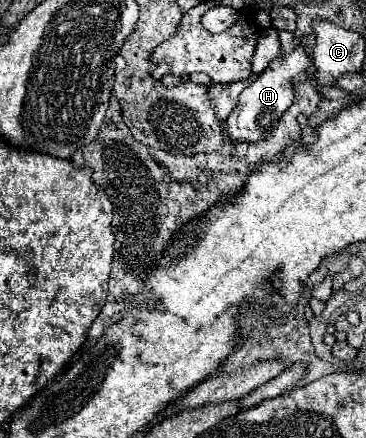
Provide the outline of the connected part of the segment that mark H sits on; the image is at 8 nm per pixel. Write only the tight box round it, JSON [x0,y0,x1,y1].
[225,36,311,142]

